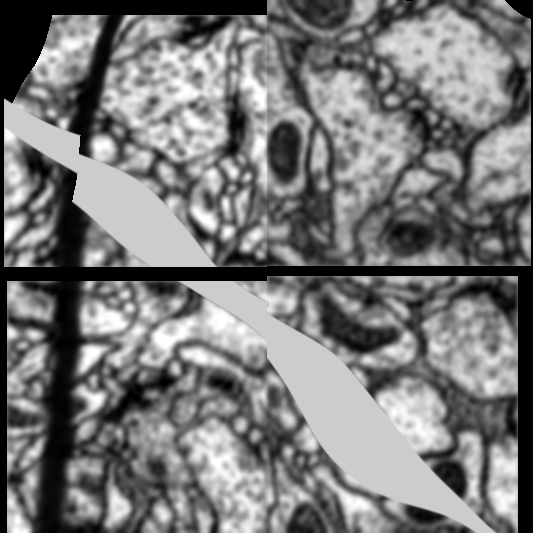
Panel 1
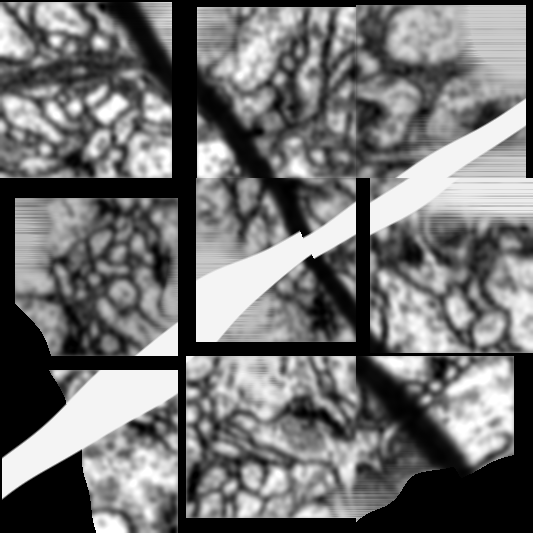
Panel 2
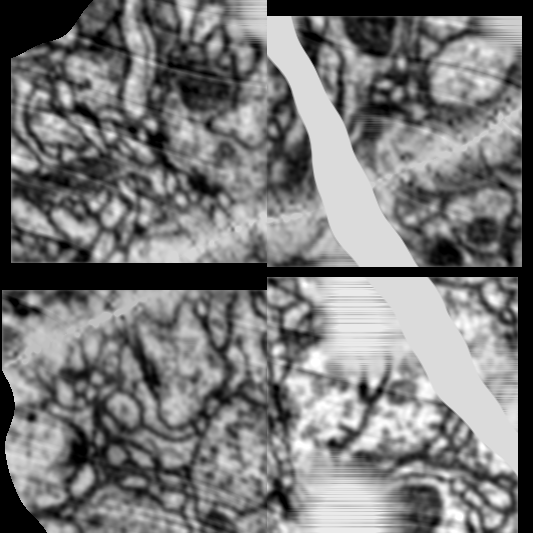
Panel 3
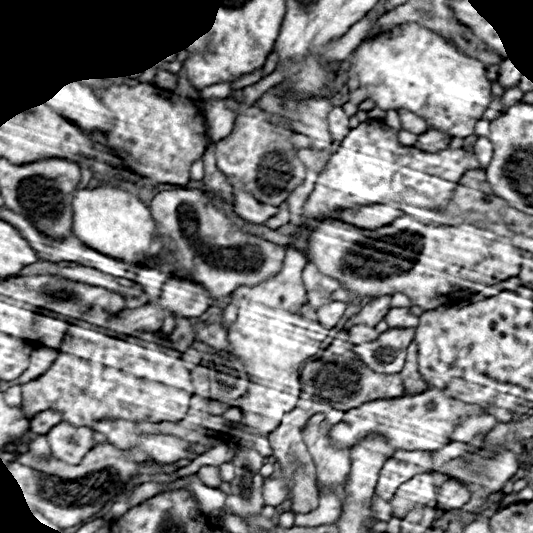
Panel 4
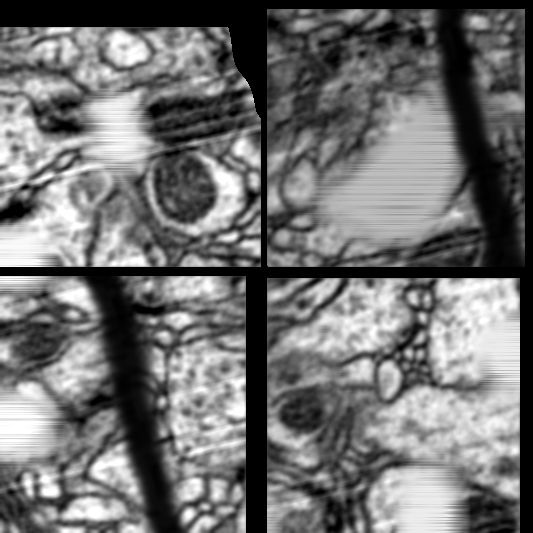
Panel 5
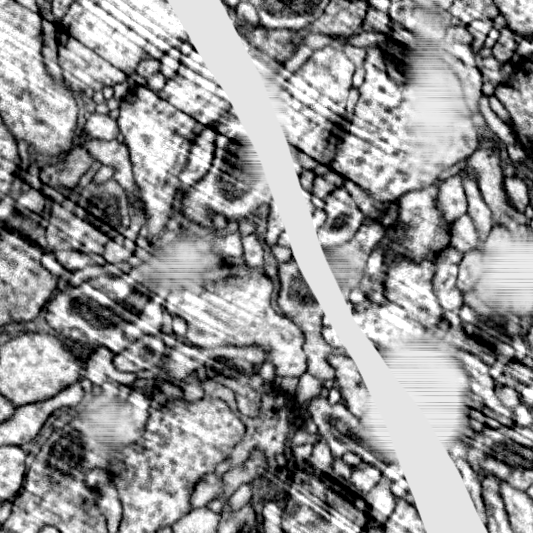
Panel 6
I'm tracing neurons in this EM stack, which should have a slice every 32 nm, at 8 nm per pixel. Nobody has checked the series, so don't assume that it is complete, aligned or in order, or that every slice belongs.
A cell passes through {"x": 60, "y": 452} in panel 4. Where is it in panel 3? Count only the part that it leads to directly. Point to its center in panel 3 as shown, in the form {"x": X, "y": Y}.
{"x": 209, "y": 17}

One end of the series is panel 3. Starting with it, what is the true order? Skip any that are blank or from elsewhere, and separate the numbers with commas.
3, 2, 5, 1, 6, 4

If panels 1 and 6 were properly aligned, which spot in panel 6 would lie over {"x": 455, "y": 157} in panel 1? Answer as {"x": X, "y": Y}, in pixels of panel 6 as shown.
{"x": 91, "y": 123}

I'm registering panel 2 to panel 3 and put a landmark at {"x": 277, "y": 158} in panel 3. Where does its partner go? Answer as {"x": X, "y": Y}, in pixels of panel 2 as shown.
{"x": 290, "y": 87}

